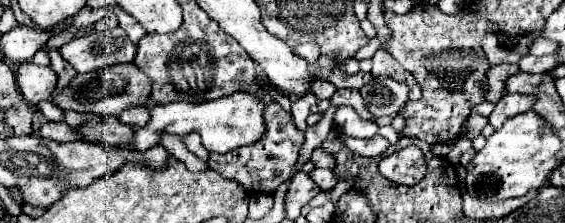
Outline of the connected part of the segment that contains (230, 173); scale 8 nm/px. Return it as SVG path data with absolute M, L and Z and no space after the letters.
M271 102L265 108L265 122L267 122L267 132L263 140L251 146L231 150L227 154L211 152L207 160L209 168L219 170L221 176L235 180L239 186L243 186L251 194L273 194L283 182L289 182L293 174L297 172L299 150L303 148L303 142L305 142L305 132L301 132L295 126L291 114L285 112L277 102Z

